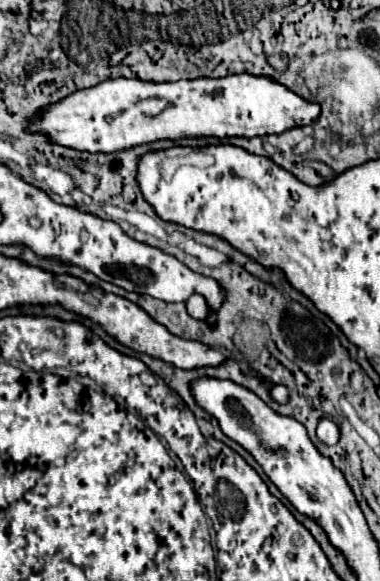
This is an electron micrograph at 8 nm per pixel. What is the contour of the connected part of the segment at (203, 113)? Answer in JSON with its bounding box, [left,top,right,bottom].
[30,73,320,153]

